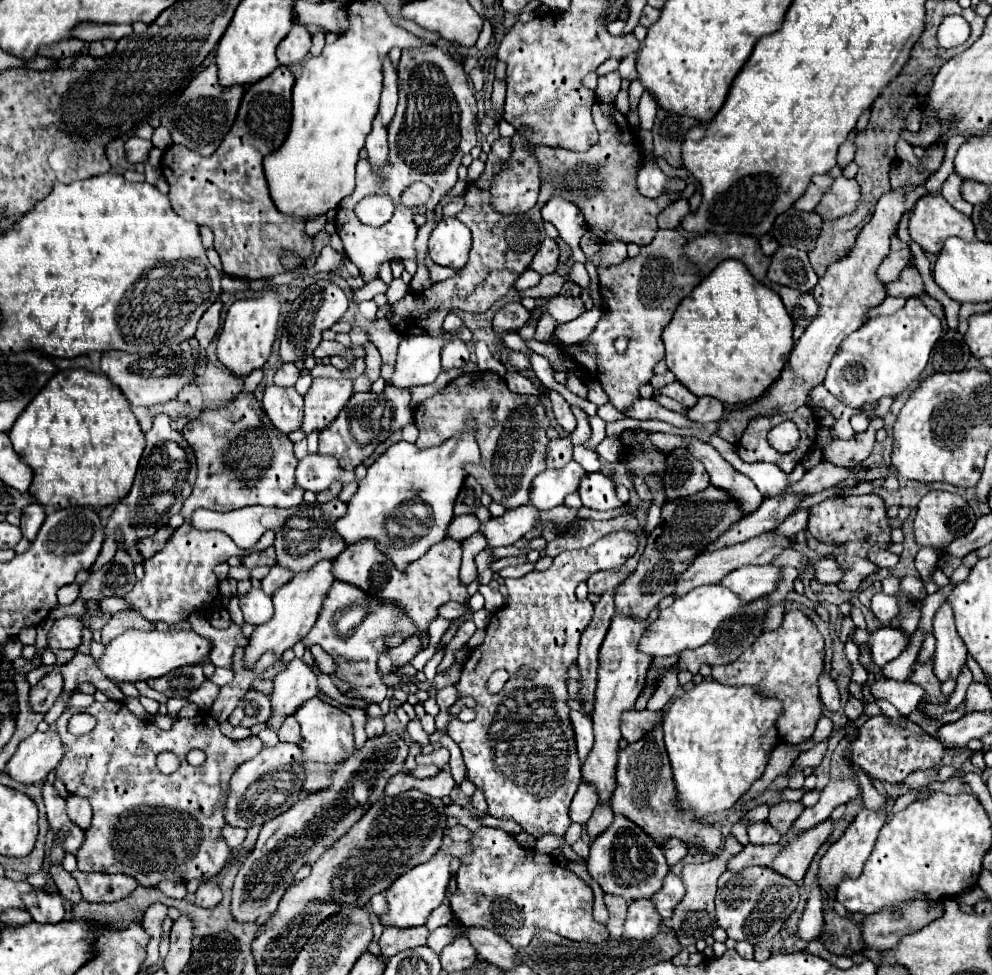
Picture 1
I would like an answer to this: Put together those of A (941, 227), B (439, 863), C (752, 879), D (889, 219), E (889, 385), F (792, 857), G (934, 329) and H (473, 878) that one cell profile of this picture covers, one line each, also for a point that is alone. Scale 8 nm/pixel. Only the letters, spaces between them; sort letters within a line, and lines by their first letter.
A
B
C
D
E G
F
H

